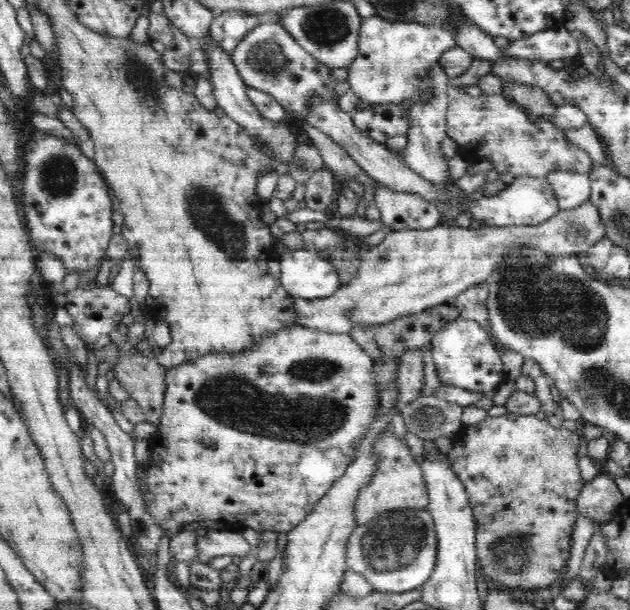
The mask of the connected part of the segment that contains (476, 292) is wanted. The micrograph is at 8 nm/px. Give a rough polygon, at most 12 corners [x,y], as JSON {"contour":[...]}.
{"contour":[[482,282],[456,296],[460,317],[491,330],[487,301],[490,284]]}

